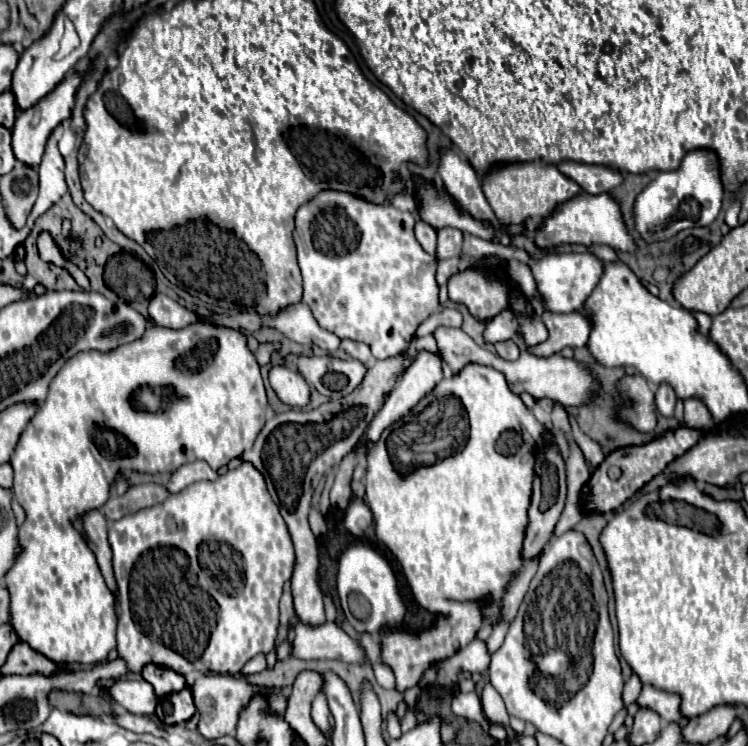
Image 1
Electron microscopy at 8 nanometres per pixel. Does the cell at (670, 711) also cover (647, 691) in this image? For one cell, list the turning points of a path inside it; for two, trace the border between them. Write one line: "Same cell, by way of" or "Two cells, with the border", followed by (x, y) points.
Same cell, by way of (661, 697)

